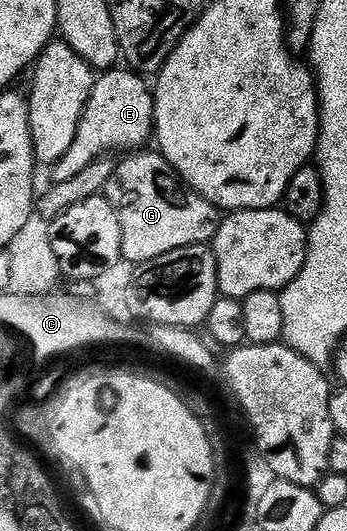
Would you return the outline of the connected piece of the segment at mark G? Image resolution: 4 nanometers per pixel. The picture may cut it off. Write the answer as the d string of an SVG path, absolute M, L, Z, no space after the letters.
M139 149L123 159L126 160L115 166L104 196L120 221L122 258L126 263L147 263L172 253L172 249L193 243L209 244L213 240L220 222L219 208L191 191L161 151Z

